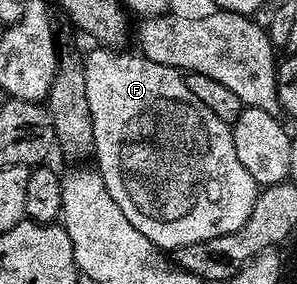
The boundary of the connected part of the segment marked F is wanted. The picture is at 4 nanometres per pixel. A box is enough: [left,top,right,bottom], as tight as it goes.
[83,46,257,250]

